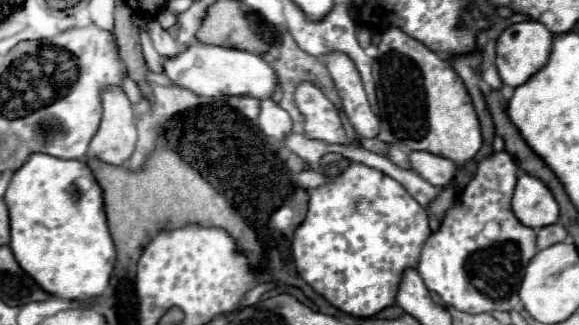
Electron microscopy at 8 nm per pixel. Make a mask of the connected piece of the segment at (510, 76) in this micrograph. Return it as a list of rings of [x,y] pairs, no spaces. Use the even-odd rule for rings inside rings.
[[[534,20],[512,24],[510,28],[506,28],[496,44],[496,54],[498,54],[496,66],[498,66],[502,82],[512,88],[518,88],[518,86],[522,86],[522,82],[526,82],[530,76],[534,76],[542,66],[546,66],[552,40],[554,40],[554,34],[544,24],[534,22]]]

